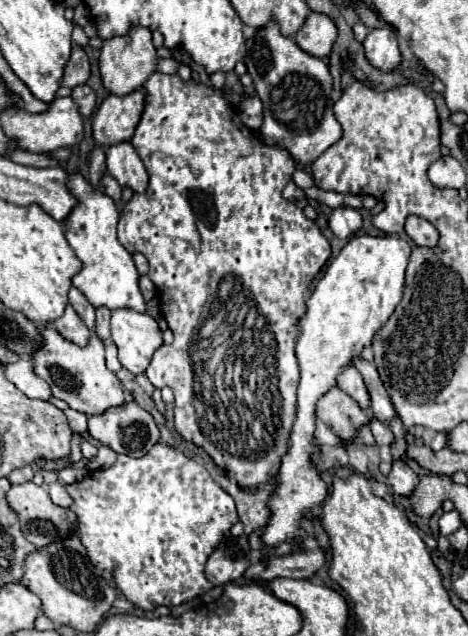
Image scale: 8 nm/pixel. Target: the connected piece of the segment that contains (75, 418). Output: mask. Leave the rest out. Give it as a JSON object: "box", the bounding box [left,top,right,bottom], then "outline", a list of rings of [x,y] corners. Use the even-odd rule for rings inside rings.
{"box":[64,406,88,434],"outline":[[[64,406],[64,414],[68,418],[68,424],[74,432],[80,432],[80,434],[86,434],[88,432],[88,424],[86,424],[86,414],[78,412],[78,410],[70,410],[68,406]]]}

